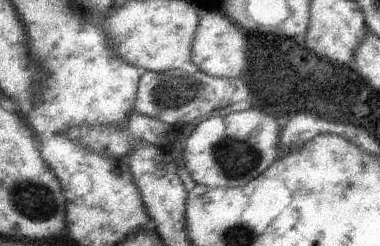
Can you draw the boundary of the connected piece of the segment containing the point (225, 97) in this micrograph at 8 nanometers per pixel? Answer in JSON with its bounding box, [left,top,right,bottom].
[134,68,238,126]

